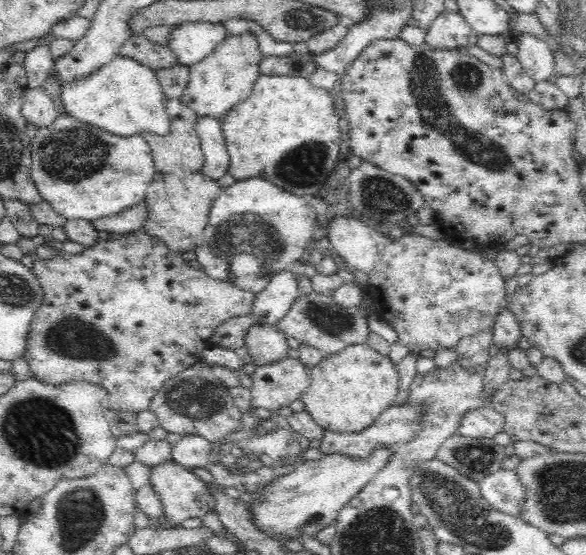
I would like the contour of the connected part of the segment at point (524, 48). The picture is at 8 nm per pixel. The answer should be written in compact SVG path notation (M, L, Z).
M522 33L518 39L517 58L523 70L535 82L547 82L555 76L554 53L537 35Z

